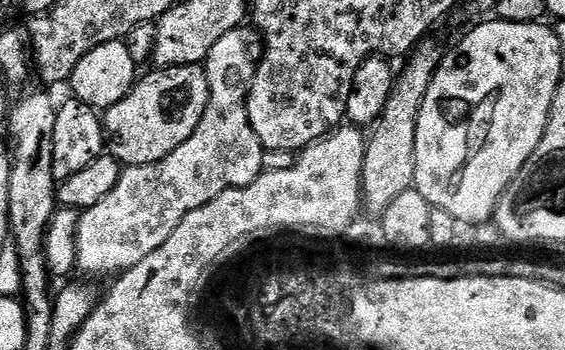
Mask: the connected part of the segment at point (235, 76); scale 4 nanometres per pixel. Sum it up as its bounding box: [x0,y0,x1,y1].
[75,27,264,277]

